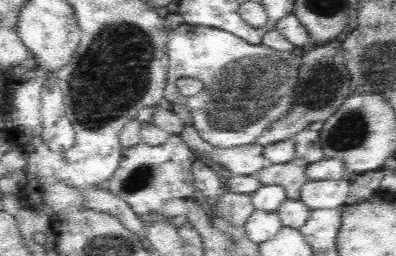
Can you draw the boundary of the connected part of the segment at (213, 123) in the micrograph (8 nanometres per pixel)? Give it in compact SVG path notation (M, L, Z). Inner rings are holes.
M184 22L169 32L166 50L169 71L164 104L187 108L199 135L214 147L247 146L273 121L293 110L301 49L273 51L263 45L250 45L229 31ZM178 77L197 78L203 87L197 95L186 97L176 86Z

